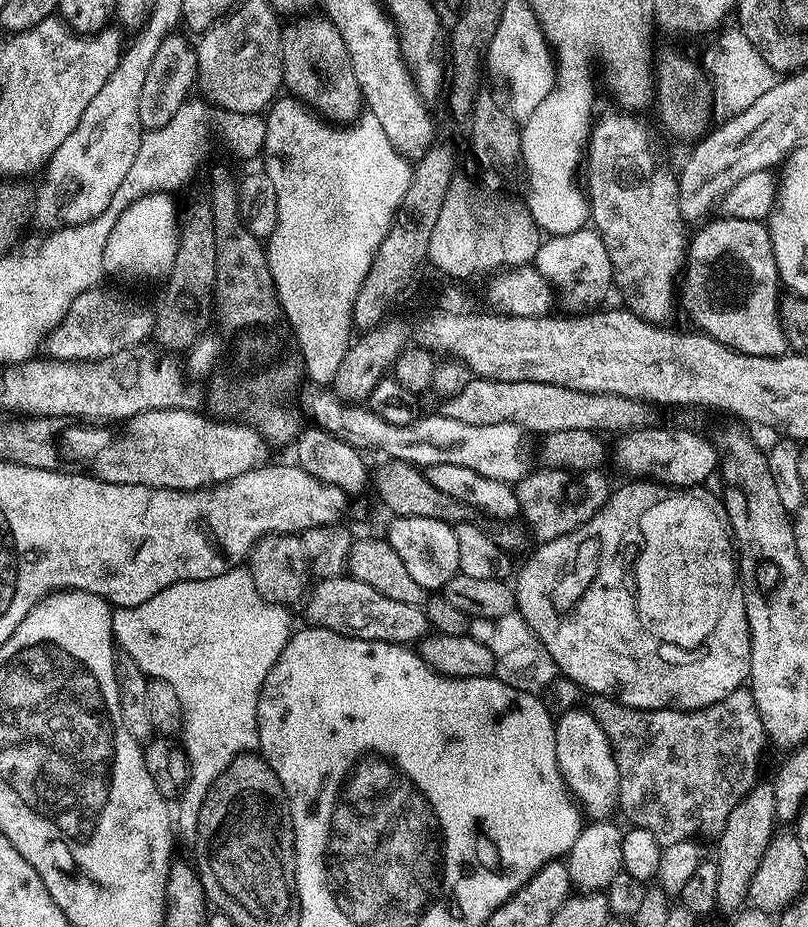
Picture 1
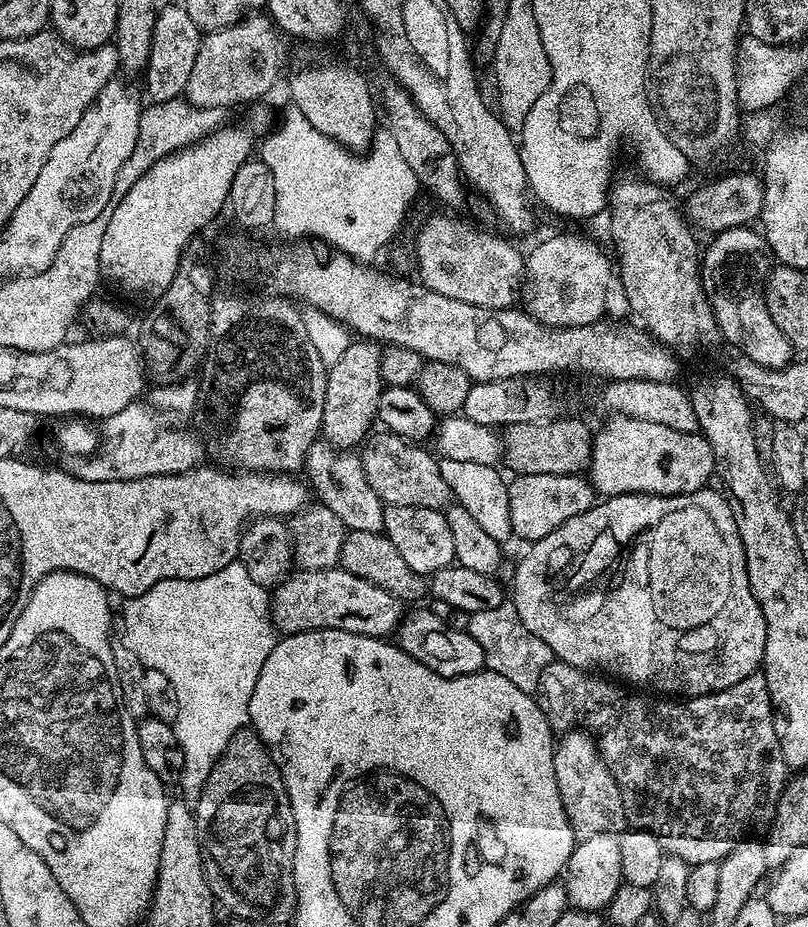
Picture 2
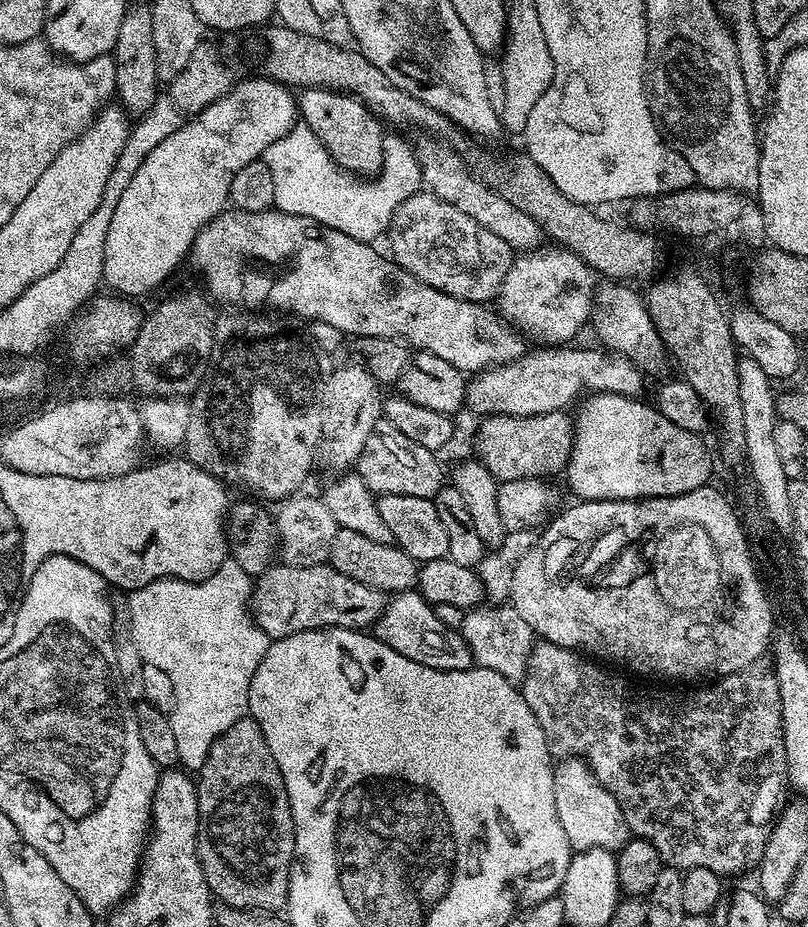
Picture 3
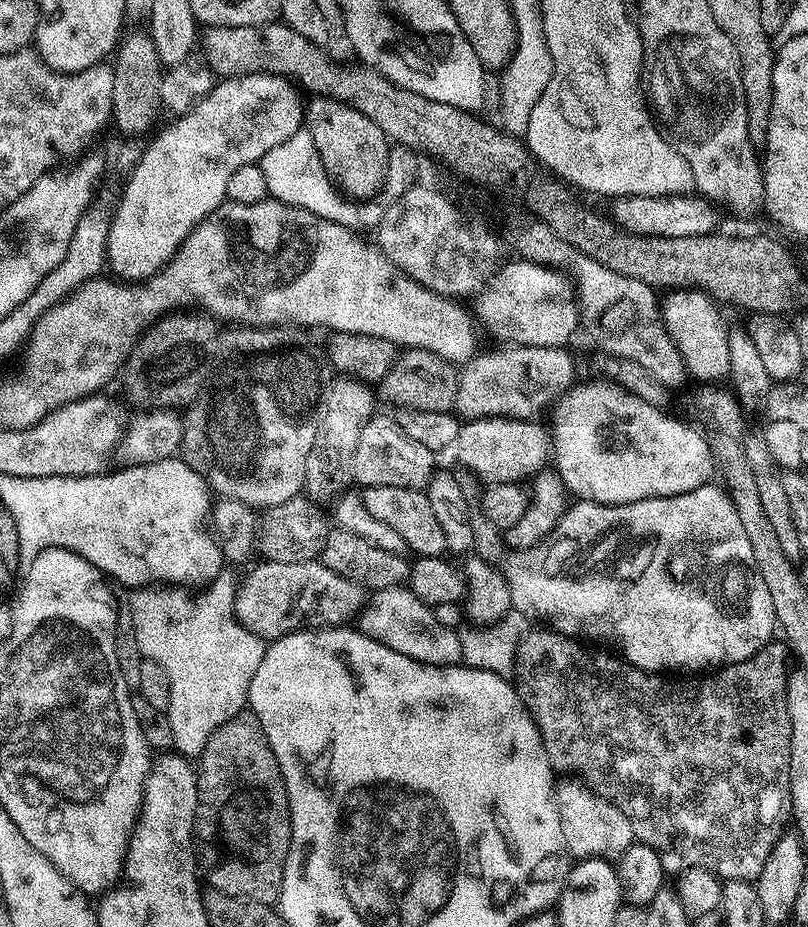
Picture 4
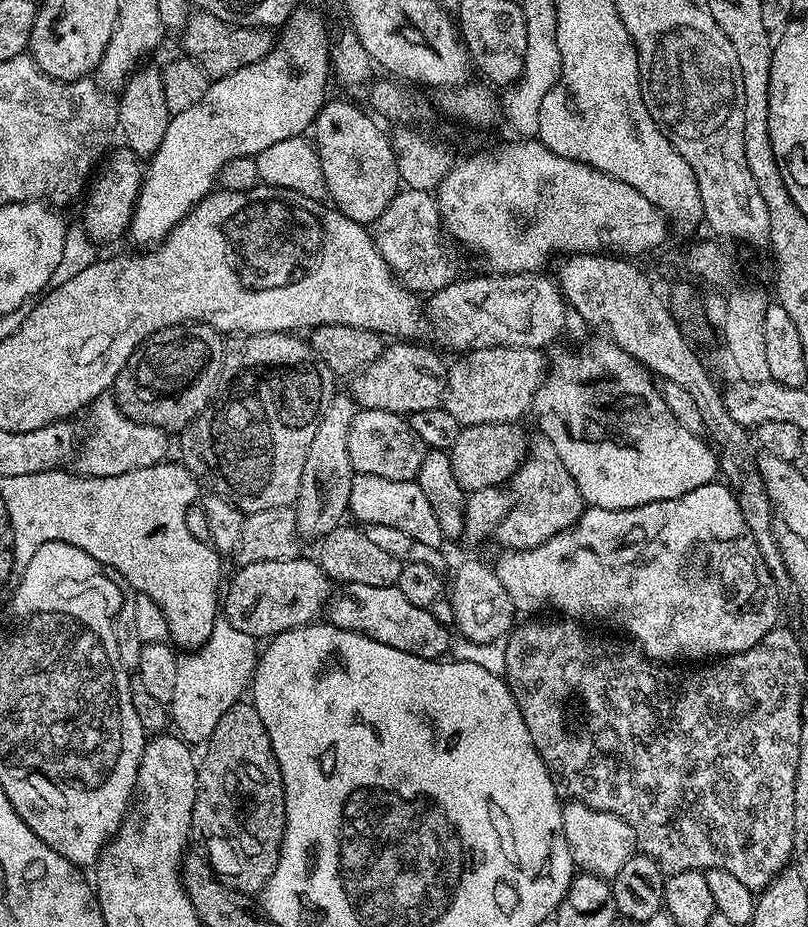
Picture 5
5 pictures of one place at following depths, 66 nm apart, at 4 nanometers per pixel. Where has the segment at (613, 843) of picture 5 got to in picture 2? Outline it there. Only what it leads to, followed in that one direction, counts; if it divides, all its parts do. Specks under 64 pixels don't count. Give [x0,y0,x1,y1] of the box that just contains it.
[554,730,628,841]

